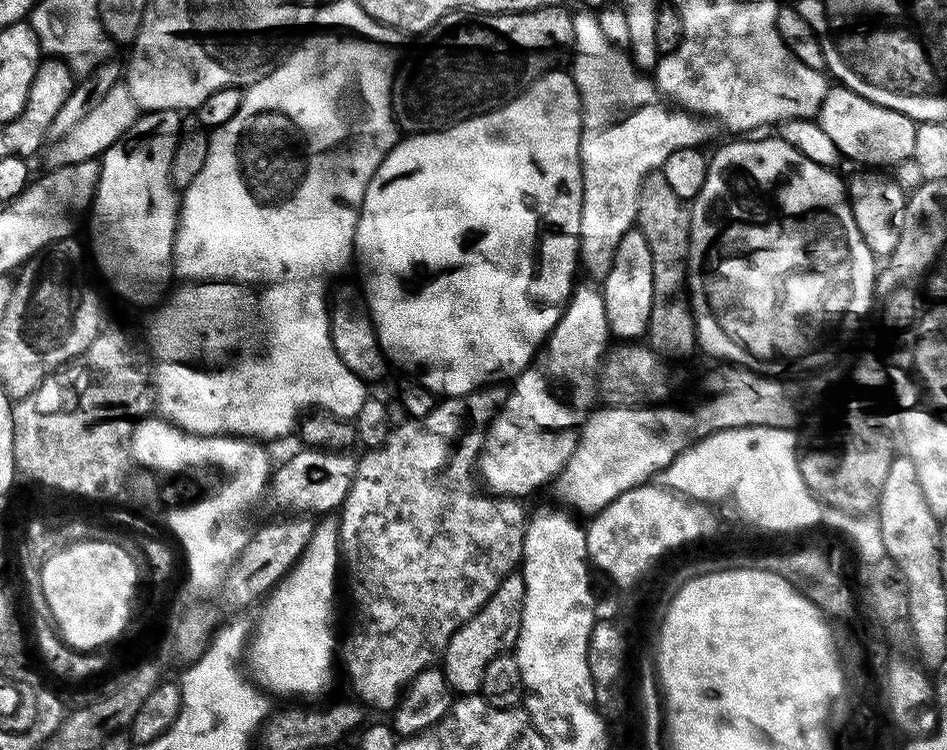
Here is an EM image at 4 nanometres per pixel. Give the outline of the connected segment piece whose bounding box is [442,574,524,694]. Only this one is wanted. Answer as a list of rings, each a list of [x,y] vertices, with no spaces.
[[[509,574],[501,580],[492,596],[478,609],[471,620],[461,624],[458,631],[448,639],[448,646],[442,653],[442,671],[448,677],[448,683],[457,693],[472,694],[484,683],[484,671],[494,657],[515,649],[516,639],[520,636],[520,619],[524,609],[524,577],[520,574]]]

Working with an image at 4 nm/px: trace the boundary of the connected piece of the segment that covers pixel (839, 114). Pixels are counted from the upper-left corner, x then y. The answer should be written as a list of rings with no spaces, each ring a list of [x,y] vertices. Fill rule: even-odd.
[[[843,86],[829,87],[817,109],[815,123],[820,123],[824,136],[845,156],[868,170],[892,170],[903,159],[912,158],[914,152],[914,134],[917,122],[898,110],[890,110],[886,106],[878,106],[870,102],[870,98],[862,98],[862,94],[854,94],[854,90]]]

